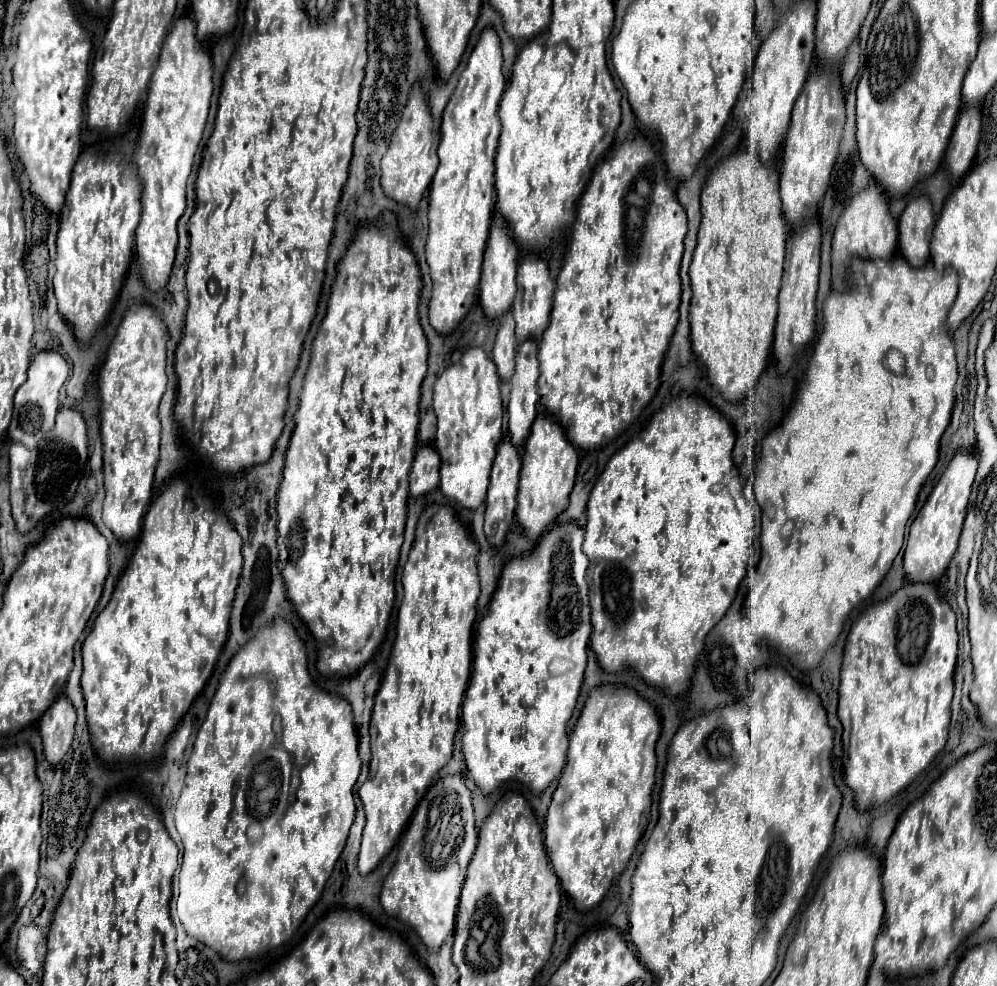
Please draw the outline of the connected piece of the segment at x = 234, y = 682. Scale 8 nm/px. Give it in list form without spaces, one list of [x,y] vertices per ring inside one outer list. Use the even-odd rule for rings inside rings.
[[[276,620],[274,624],[262,628],[254,640],[250,640],[240,652],[230,660],[226,672],[220,678],[220,686],[210,702],[208,716],[204,724],[198,730],[192,756],[188,760],[188,774],[182,788],[182,794],[176,804],[176,828],[182,836],[184,844],[184,858],[182,858],[182,870],[180,870],[180,896],[178,896],[178,918],[186,932],[200,940],[202,944],[208,944],[216,954],[224,956],[228,962],[238,962],[244,958],[254,958],[268,954],[272,948],[288,942],[298,926],[302,924],[308,910],[320,900],[324,886],[334,870],[336,860],[342,854],[342,848],[348,838],[348,830],[354,822],[356,814],[356,802],[352,788],[356,784],[356,778],[360,774],[360,758],[358,758],[358,736],[352,722],[352,708],[348,700],[342,696],[324,692],[314,686],[310,674],[308,674],[308,662],[306,662],[306,648],[294,628],[286,620]],[[250,824],[262,826],[262,838],[258,842],[250,842],[246,836],[246,830]],[[238,880],[246,880],[246,894],[236,894]]]

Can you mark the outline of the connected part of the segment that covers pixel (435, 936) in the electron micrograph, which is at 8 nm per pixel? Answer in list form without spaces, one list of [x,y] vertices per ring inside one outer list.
[[[448,774],[438,778],[418,804],[402,836],[396,864],[386,876],[380,894],[386,914],[410,924],[430,952],[438,952],[444,940],[454,934],[460,890],[476,844],[472,794],[462,776]]]

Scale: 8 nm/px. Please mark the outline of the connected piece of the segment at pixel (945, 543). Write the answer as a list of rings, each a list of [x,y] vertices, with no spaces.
[[[958,450],[948,468],[944,470],[940,482],[934,486],[924,508],[918,512],[916,520],[910,526],[910,536],[904,552],[904,572],[910,582],[936,582],[946,572],[950,560],[956,554],[958,538],[966,518],[968,496],[972,480],[976,476],[978,458],[972,450]]]

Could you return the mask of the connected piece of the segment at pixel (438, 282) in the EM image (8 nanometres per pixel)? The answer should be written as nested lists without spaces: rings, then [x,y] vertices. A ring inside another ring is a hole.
[[[492,28],[484,30],[480,42],[468,58],[458,86],[446,104],[442,118],[442,138],[438,146],[440,166],[430,186],[430,230],[426,240],[426,260],[432,276],[432,296],[428,316],[434,330],[444,336],[464,320],[468,308],[478,300],[478,284],[488,232],[494,214],[494,156],[500,136],[498,104],[504,94],[502,50]]]

